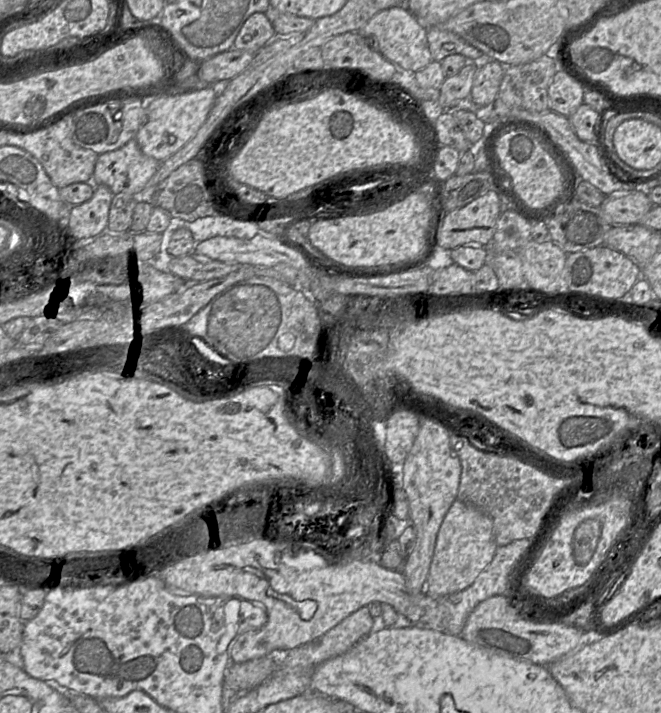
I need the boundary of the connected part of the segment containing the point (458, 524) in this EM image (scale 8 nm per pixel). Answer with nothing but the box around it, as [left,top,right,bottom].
[425,499,496,598]

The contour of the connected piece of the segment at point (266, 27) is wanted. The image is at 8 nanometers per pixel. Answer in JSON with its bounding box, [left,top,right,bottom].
[233,12,275,53]

